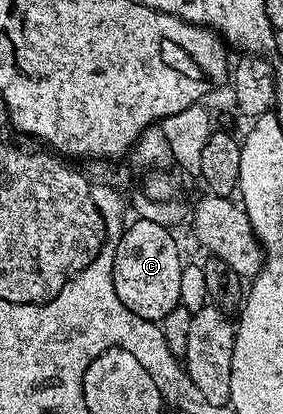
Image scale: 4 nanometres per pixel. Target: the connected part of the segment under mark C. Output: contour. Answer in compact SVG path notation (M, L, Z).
M142 217L135 220L123 229L122 237L115 245L114 289L126 309L158 324L181 305L180 274L184 260L180 258L178 244L171 234L173 231L167 225Z

